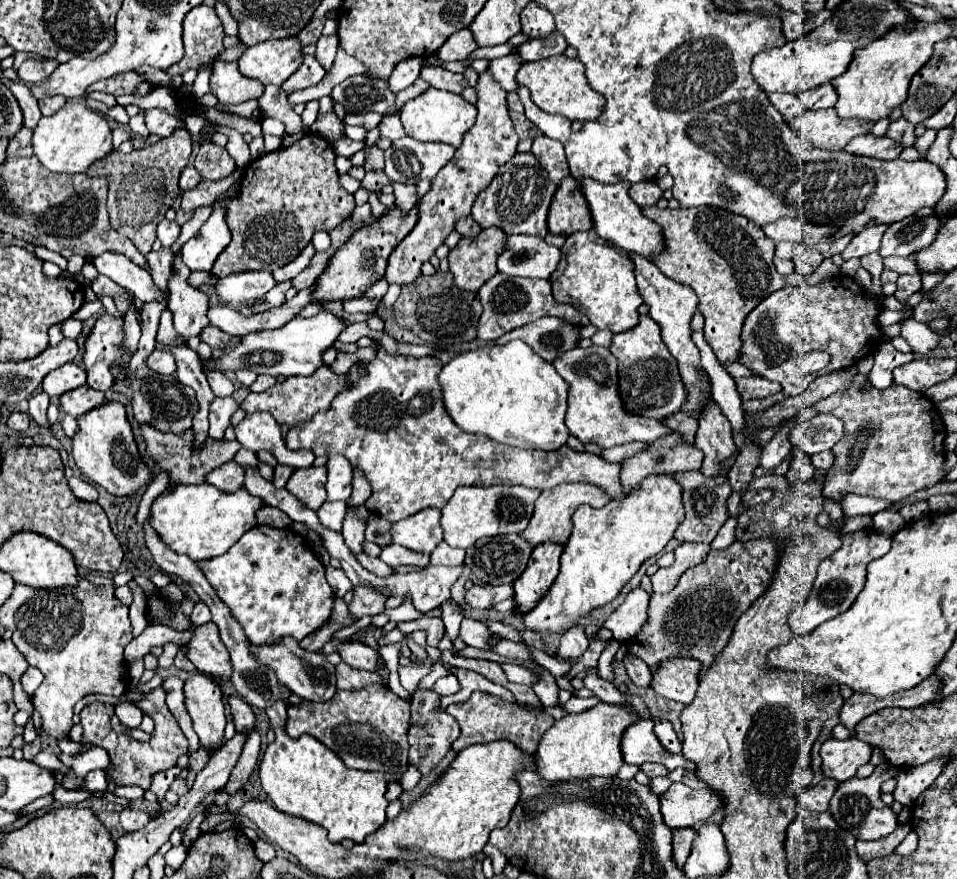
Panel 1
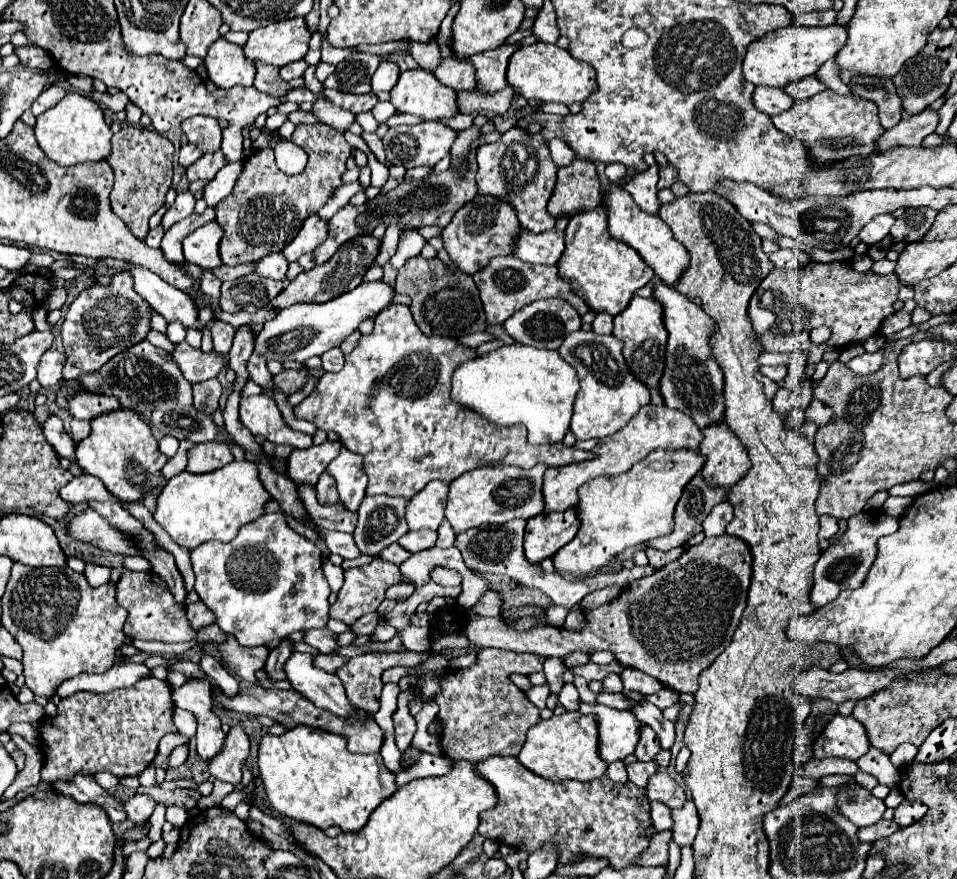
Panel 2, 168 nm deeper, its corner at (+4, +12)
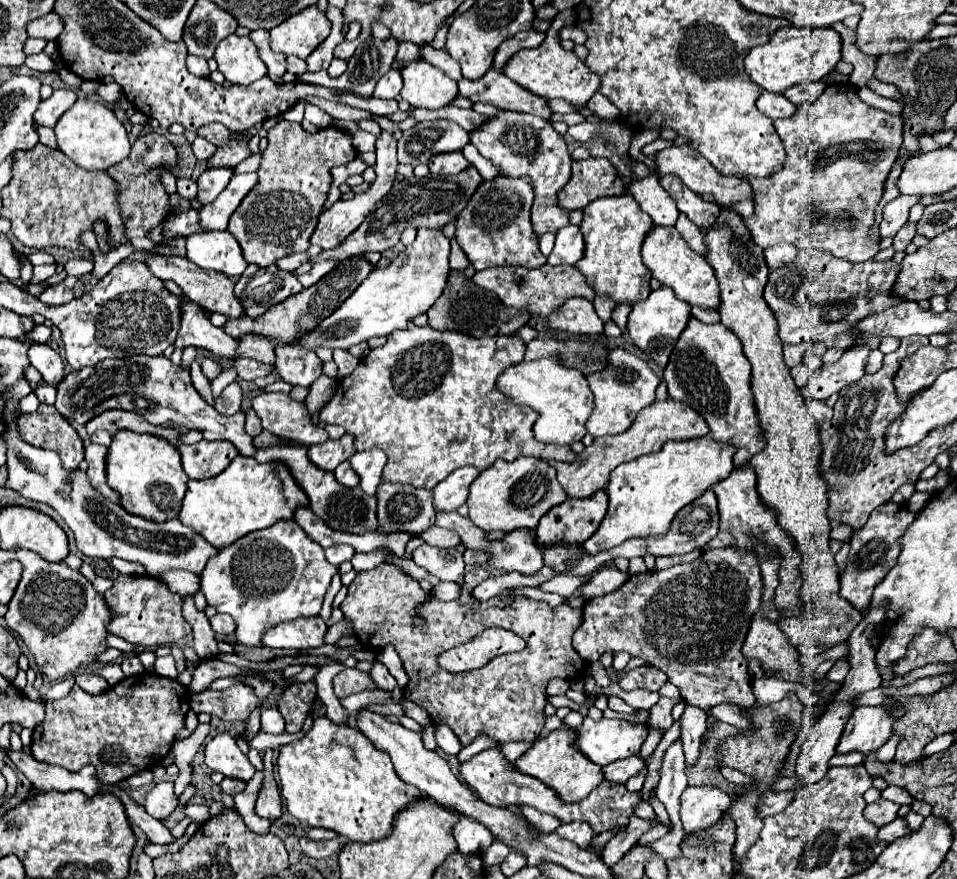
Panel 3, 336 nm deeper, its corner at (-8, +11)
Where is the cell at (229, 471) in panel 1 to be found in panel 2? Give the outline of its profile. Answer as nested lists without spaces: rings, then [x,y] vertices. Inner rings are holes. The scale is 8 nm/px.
[[[205,442],[195,444],[191,452],[187,452],[187,472],[191,474],[205,474],[213,472],[233,460],[233,454],[229,454],[229,446],[223,442]]]

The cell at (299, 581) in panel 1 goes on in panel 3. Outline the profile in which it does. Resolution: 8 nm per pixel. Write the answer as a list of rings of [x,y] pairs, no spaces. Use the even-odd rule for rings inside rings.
[[[281,519],[267,529],[247,533],[211,557],[201,573],[201,591],[209,605],[235,619],[239,643],[263,647],[261,639],[267,629],[297,617],[319,615],[325,591],[337,571],[323,553],[323,547],[315,545],[293,519]]]

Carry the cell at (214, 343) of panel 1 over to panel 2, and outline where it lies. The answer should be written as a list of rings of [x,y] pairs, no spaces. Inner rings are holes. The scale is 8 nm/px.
[[[213,322],[211,326],[211,336],[213,336],[213,346],[217,354],[227,354],[231,350],[233,344],[233,336],[235,336],[235,328],[227,322]]]

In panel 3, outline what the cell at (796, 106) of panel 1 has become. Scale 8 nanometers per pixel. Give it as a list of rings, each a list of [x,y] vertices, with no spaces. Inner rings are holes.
[[[763,91],[761,97],[757,99],[757,109],[771,119],[779,119],[779,117],[791,117],[795,113],[797,105],[787,101],[787,97],[783,97],[781,93]]]

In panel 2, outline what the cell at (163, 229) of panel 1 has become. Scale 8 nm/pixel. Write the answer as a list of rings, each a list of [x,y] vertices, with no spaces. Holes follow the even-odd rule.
[[[185,190],[181,194],[177,194],[177,200],[173,202],[173,206],[167,210],[167,214],[163,216],[161,224],[165,226],[165,230],[169,230],[175,222],[187,218],[195,208],[195,198],[193,198],[193,192],[191,190]]]

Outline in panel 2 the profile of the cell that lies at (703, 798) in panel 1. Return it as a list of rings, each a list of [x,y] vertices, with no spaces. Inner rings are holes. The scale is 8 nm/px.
[[[651,802],[651,828],[655,832],[671,830],[671,810],[663,802]]]

